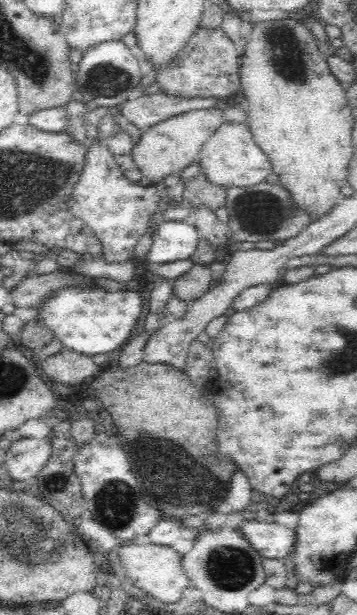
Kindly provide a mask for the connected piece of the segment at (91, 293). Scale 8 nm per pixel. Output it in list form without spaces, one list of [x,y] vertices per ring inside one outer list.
[[[104,288],[96,290],[64,290],[58,292],[56,298],[52,298],[46,306],[42,306],[40,314],[50,329],[54,330],[55,338],[59,339],[64,347],[72,348],[78,352],[94,356],[94,354],[109,354],[124,348],[128,338],[134,336],[132,332],[136,328],[138,321],[144,312],[145,293],[134,290],[118,290],[116,292],[107,291]]]

